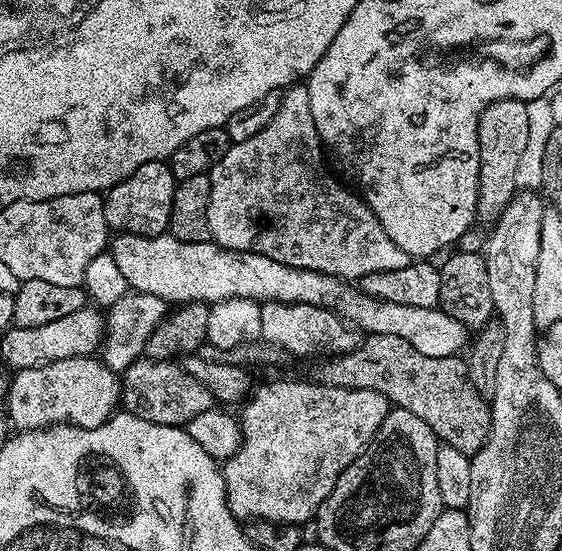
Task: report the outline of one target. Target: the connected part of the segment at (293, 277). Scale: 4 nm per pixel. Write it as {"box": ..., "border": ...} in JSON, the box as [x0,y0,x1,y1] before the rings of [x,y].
{"box":[108,234,468,358],"border":[[[118,234],[113,237],[108,251],[114,257],[116,266],[120,266],[120,274],[124,274],[127,285],[135,292],[156,294],[156,298],[179,304],[219,304],[228,298],[248,298],[265,302],[288,302],[289,304],[311,304],[321,308],[332,308],[343,320],[354,325],[363,333],[375,336],[376,334],[396,334],[408,342],[420,354],[428,354],[428,358],[448,358],[459,355],[467,347],[468,330],[456,318],[443,312],[441,307],[425,308],[424,306],[404,306],[400,302],[377,300],[369,296],[361,287],[353,283],[342,281],[339,276],[329,276],[316,270],[293,268],[287,264],[276,262],[264,254],[255,252],[237,252],[231,248],[222,248],[210,240],[204,242],[180,242],[180,238],[169,234],[160,236],[128,236]]]}

